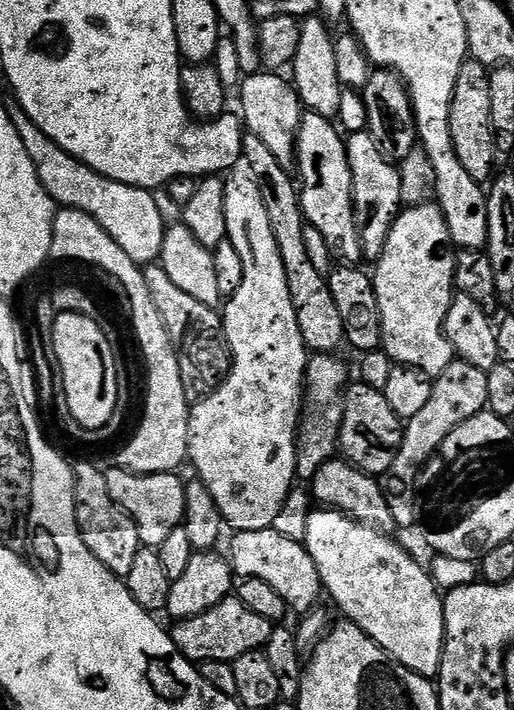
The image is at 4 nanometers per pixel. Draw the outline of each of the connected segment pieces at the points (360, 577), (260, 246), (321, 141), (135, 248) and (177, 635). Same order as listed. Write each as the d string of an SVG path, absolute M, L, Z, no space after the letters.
M313 510L307 523L306 538L302 542L308 549L314 566L318 566L323 591L340 607L349 624L356 624L382 650L389 652L402 666L414 670L420 676L436 678L440 675L440 663L444 653L444 596L437 588L431 571L424 568L399 544L388 537L387 531L373 528L353 516L335 510Z
M251 174L227 177L225 183L225 214L227 240L242 254L242 286L232 296L227 297L222 308L224 336L228 339L228 348L232 352L232 373L224 379L224 384L214 394L197 399L191 405L188 414L188 460L196 467L195 475L214 494L214 502L218 502L218 510L224 516L225 525L231 526L236 532L253 532L272 527L274 518L278 518L278 510L282 510L282 502L286 502L286 494L292 491L296 480L296 433L300 426L300 409L304 403L304 372L308 369L309 349L305 347L302 330L299 329L298 315L295 313L294 302L291 301L290 286L287 285L286 267L283 265L279 244L275 241L274 226L270 224L266 203L258 182Z
M305 111L304 119L300 121L300 133L296 136L295 167L300 168L298 188L305 221L326 238L326 246L330 246L337 261L359 265L365 254L360 228L356 225L356 203L352 200L348 145L341 129L329 117Z
M14 98L5 101L4 107L22 144L34 164L38 180L43 189L50 194L53 203L59 207L81 209L95 219L126 255L134 258L134 262L141 266L155 264L162 254L163 238L166 229L164 219L154 202L149 189L132 187L126 183L119 183L108 176L103 176L92 168L87 167L78 159L74 159L68 152L58 147L54 141L22 110Z
M239 595L228 596L218 606L198 614L194 618L177 620L174 624L174 639L178 650L187 660L203 662L205 660L237 660L242 654L258 652L267 644L272 633L273 621L261 618L242 602Z

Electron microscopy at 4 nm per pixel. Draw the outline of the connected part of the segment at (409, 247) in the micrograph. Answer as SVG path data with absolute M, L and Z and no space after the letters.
M439 203L414 204L405 207L396 217L386 238L384 252L374 264L374 285L380 307L382 351L397 365L417 368L419 372L425 372L433 378L440 376L442 370L446 370L446 366L450 366L454 359L452 347L444 333L444 323L454 299L456 253L450 226L446 224Z

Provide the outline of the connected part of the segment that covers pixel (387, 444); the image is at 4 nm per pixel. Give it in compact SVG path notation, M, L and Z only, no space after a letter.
M363 382L349 383L344 393L344 417L340 427L338 452L349 464L360 468L369 476L383 477L394 466L394 458L402 446L405 421L401 420L383 392L366 386Z

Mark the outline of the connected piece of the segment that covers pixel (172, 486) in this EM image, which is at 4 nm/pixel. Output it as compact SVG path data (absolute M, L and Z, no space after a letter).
M109 467L104 473L106 487L110 490L110 498L130 514L130 518L138 526L141 545L145 548L159 550L166 538L184 523L184 511L186 510L186 494L184 493L185 481L179 480L176 472L128 472L125 468Z

